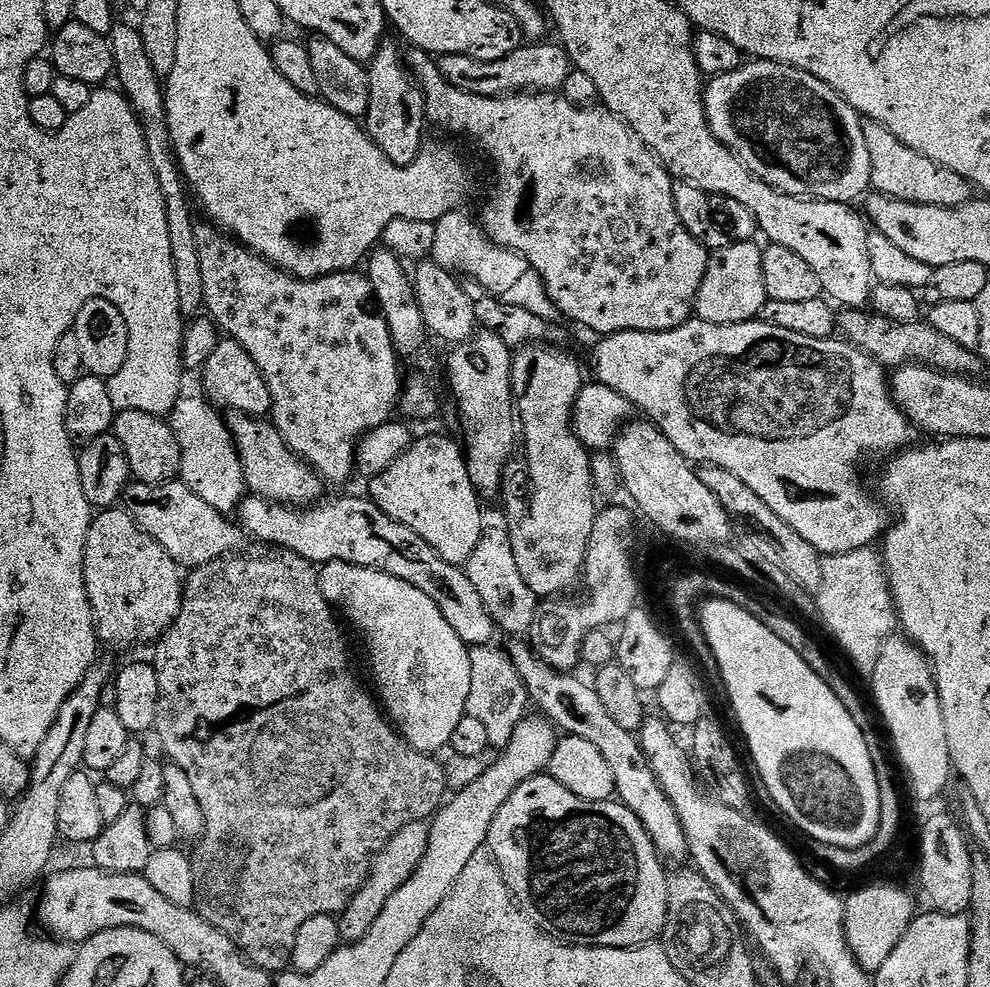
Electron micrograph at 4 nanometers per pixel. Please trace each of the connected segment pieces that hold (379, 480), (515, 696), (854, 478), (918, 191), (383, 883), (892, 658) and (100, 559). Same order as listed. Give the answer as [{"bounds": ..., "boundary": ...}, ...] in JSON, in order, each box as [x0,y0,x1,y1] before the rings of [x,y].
[{"bounds":[367,436,486,565],"boundary":[[[424,436],[412,444],[382,474],[371,477],[367,495],[386,515],[410,526],[446,562],[467,565],[486,529],[480,513],[482,497],[468,473],[464,449],[448,436]]]},{"bounds":[465,645,530,750],"boundary":[[[477,645],[469,651],[471,684],[465,713],[470,717],[478,718],[482,726],[486,727],[491,747],[502,750],[509,744],[514,730],[525,719],[526,706],[528,707],[530,701],[511,657],[494,649],[493,645]]]},{"bounds":[595,318,918,556],"boundary":[[[693,318],[688,323],[665,332],[615,332],[613,336],[603,337],[599,342],[601,344],[596,348],[595,376],[599,383],[610,386],[610,390],[618,390],[618,394],[627,398],[639,411],[641,408],[648,415],[645,417],[666,434],[666,438],[685,460],[696,466],[713,464],[742,478],[742,482],[746,482],[746,486],[750,486],[750,490],[754,490],[754,494],[758,494],[758,498],[762,498],[762,502],[766,502],[766,506],[774,510],[779,520],[786,522],[786,526],[790,526],[798,534],[802,534],[802,538],[806,538],[806,542],[810,542],[810,546],[817,548],[824,556],[846,554],[850,550],[875,545],[875,540],[877,543],[888,531],[889,509],[873,493],[872,497],[860,485],[860,472],[856,469],[856,463],[863,452],[868,456],[884,456],[883,458],[899,454],[913,447],[915,440],[912,439],[918,436],[918,432],[912,421],[892,399],[890,380],[885,369],[881,368],[876,360],[870,359],[865,352],[859,352],[840,338],[806,338],[806,334],[794,334],[794,330],[782,330],[782,326],[770,326],[759,318],[741,324],[711,324]]]},{"bounds":[862,119,974,208],"boundary":[[[865,119],[862,123],[862,134],[866,138],[866,150],[870,150],[870,166],[872,167],[871,187],[902,202],[914,202],[922,206],[946,206],[957,208],[973,199],[974,186],[962,174],[954,174],[954,170],[938,167],[926,154],[918,154],[918,150],[910,150],[906,142],[902,142],[886,126],[875,124]]]},{"bounds":[339,820,430,944],"boundary":[[[422,820],[410,822],[410,826],[402,826],[402,830],[398,830],[398,834],[390,838],[390,842],[386,842],[386,846],[372,863],[366,882],[360,887],[358,894],[354,894],[354,898],[346,905],[343,912],[339,913],[340,938],[344,944],[357,944],[359,940],[366,938],[366,930],[374,926],[378,914],[382,914],[382,906],[386,906],[386,902],[390,902],[390,897],[399,888],[406,886],[414,870],[418,870],[418,864],[422,862],[422,856],[426,854],[426,846],[429,842],[430,830],[428,824]]]},{"bounds":[870,635,954,800],"boundary":[[[893,635],[878,654],[878,666],[870,678],[872,696],[880,707],[880,716],[892,735],[895,759],[912,779],[912,792],[920,800],[932,800],[944,792],[954,769],[950,746],[946,742],[946,718],[942,718],[942,702],[936,689],[936,675],[927,656],[903,635]]]},{"bounds":[84,507,186,648],"boundary":[[[123,507],[97,511],[84,551],[84,581],[92,617],[96,619],[97,637],[116,648],[155,645],[180,613],[186,583],[180,572],[181,565],[140,529]]]}]

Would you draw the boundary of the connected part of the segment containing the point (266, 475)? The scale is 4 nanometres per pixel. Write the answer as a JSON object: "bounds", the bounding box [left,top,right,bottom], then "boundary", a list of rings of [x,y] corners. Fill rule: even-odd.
{"bounds":[226,414,325,506],"boundary":[[[241,414],[229,415],[226,421],[241,460],[245,486],[251,495],[289,506],[311,506],[325,495],[320,475],[288,448],[275,423]]]}

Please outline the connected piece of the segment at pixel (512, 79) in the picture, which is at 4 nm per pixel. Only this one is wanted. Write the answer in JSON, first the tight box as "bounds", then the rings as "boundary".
{"bounds":[438,43,574,96],"boundary":[[[525,43],[518,50],[514,50],[514,54],[510,54],[506,58],[495,60],[494,62],[482,62],[469,56],[463,56],[462,54],[450,54],[449,56],[439,57],[438,67],[440,73],[446,78],[446,82],[450,86],[454,86],[458,90],[466,90],[470,94],[478,94],[479,96],[507,96],[509,94],[535,94],[537,92],[555,93],[567,82],[568,75],[573,75],[574,65],[568,59],[568,51],[563,46],[559,43],[548,43]]]}

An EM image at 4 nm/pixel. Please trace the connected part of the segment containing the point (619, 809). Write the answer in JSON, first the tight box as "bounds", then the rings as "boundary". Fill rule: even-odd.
{"bounds":[486,774,668,948],"boundary":[[[551,774],[535,776],[522,782],[522,786],[518,786],[514,790],[514,794],[510,794],[510,798],[506,798],[506,806],[502,806],[502,810],[498,810],[498,814],[490,826],[486,847],[491,852],[496,865],[500,867],[502,878],[515,896],[524,915],[553,940],[565,944],[580,944],[583,948],[638,948],[651,945],[655,941],[652,939],[655,936],[657,939],[663,933],[668,921],[668,876],[666,871],[664,872],[663,866],[665,867],[665,865],[662,863],[660,853],[652,845],[652,839],[642,826],[642,822],[638,822],[636,815],[625,804],[619,803],[615,799],[583,800],[578,798],[578,794],[566,790],[566,786],[558,783]]]}

